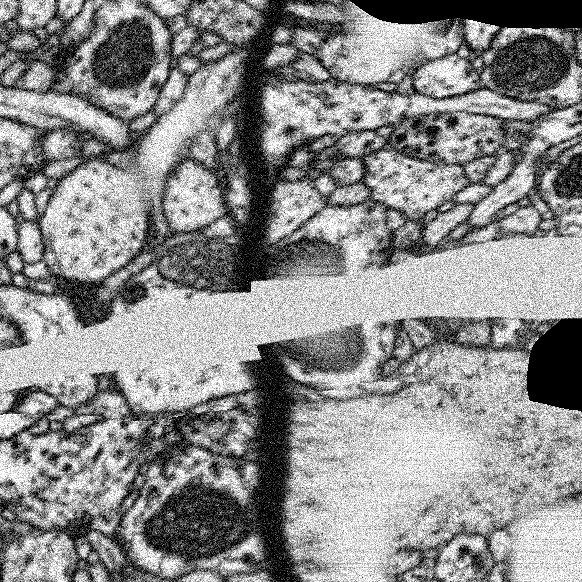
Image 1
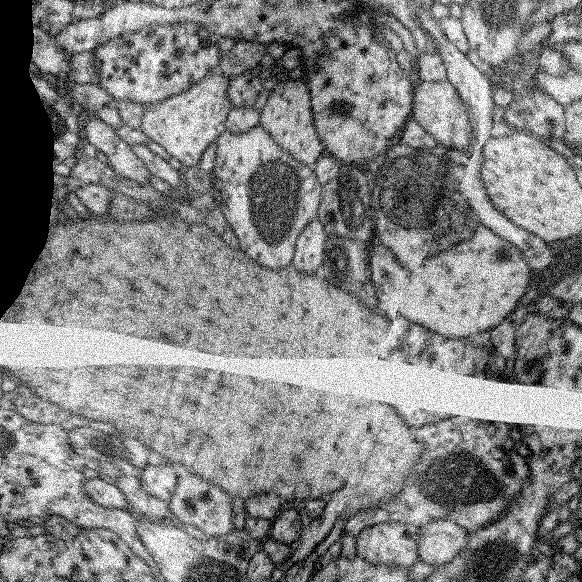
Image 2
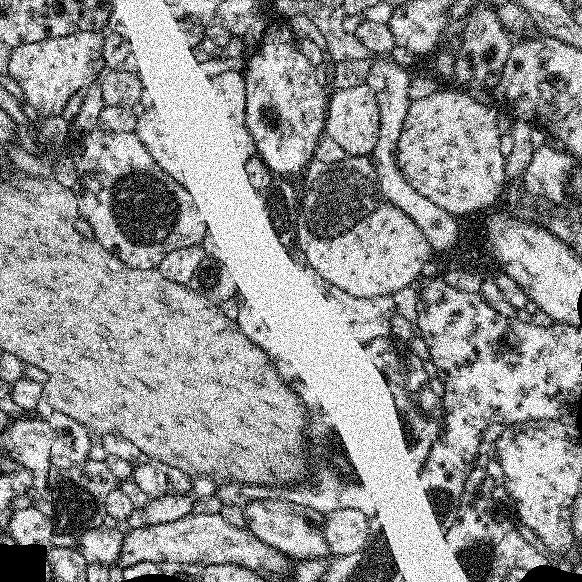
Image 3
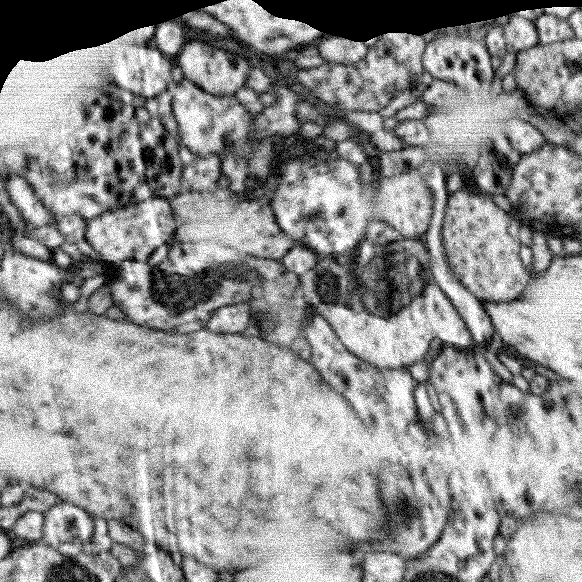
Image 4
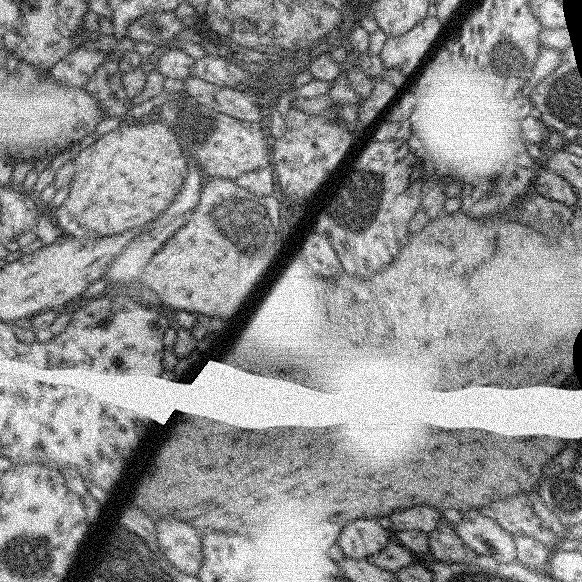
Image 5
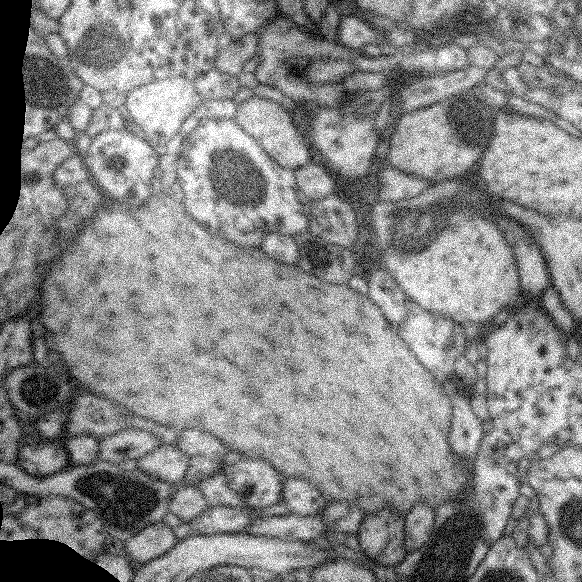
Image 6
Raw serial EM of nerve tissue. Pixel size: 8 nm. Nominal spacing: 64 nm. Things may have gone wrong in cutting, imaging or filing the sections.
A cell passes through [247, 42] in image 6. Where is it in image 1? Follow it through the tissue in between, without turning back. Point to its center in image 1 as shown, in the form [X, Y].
[358, 144]

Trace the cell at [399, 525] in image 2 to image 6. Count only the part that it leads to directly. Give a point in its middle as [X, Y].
[385, 538]

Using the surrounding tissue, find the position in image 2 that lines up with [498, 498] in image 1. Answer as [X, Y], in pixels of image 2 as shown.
[167, 423]

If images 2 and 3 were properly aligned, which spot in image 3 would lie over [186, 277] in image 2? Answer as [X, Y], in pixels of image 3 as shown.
[39, 226]

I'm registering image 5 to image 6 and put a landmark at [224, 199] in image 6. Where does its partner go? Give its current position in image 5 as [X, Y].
[365, 225]

